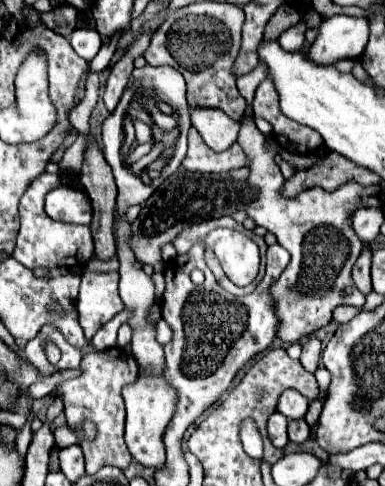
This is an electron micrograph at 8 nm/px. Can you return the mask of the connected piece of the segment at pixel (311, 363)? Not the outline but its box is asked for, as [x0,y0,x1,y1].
[300,337,320,373]

